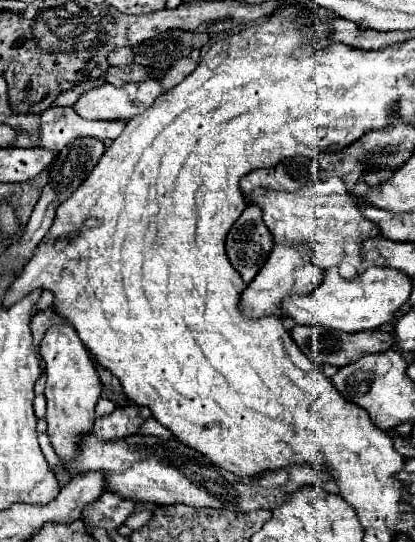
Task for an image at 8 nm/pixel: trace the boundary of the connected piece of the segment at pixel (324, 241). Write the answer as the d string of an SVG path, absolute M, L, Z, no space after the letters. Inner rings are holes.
M329 178L295 192L257 188L251 196L251 202L263 210L263 220L277 244L295 244L303 240L309 242L313 248L313 264L323 270L335 266L346 279L354 279L358 275L363 238L381 234L379 228L363 216L363 210L357 206L357 200L351 196L341 178Z

